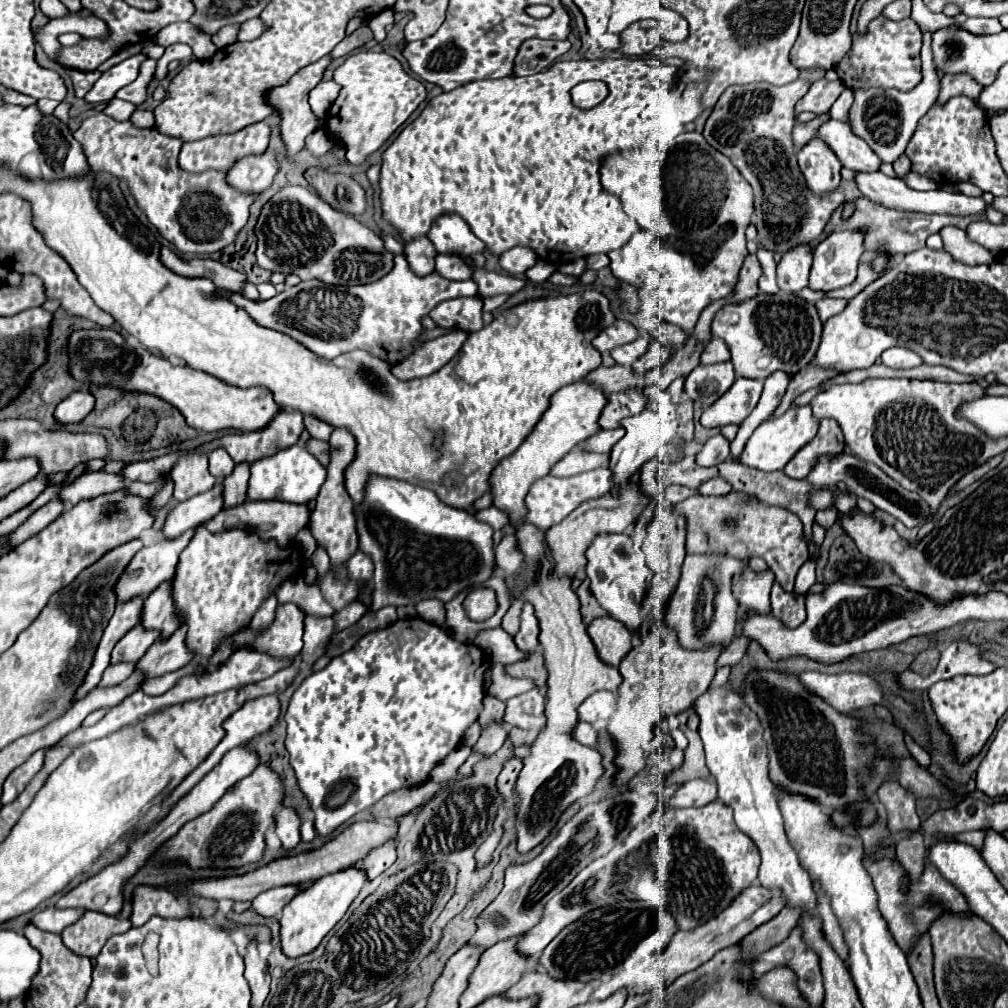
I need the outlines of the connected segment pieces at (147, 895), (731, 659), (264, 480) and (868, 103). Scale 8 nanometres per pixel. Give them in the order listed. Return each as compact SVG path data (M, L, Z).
M145 884L135 886L131 902L131 918L129 918L131 924L141 926L155 914L163 918L181 918L191 914L191 908L179 904L177 898L165 888Z
M735 636L733 642L729 644L729 648L719 656L717 664L719 664L719 666L725 666L725 664L733 666L733 664L737 664L737 662L743 658L743 654L747 652L749 642L751 642L751 638L747 638L747 636Z
M299 444L277 450L273 456L259 458L251 464L251 478L249 478L249 500L283 500L305 504L313 500L325 482L325 468Z
M923 32L923 64L925 64L923 80L911 92L895 92L895 90L881 90L881 88L855 92L855 102L851 106L851 116L849 116L851 128L853 132L857 132L857 136L867 140L869 148L883 162L893 162L897 160L897 156L905 152L905 146L913 136L919 118L927 114L927 110L935 104L939 76L933 68L933 60L929 60L929 36L931 32Z

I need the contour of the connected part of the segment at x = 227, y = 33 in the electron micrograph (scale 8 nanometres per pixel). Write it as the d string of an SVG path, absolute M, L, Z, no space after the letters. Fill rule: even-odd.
M229 26L229 28L221 28L221 32L217 32L215 36L213 36L213 42L215 42L215 46L217 48L225 48L225 46L229 46L229 44L233 44L235 42L235 36L237 36L237 30L239 30L239 26Z

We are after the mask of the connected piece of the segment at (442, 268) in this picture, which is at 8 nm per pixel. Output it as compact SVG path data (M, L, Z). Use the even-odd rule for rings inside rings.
M437 254L435 270L451 280L469 280L473 278L473 268L455 254Z

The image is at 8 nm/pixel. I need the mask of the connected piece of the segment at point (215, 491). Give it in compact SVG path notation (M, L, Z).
M215 484L209 492L199 494L195 498L189 498L185 502L179 502L177 508L173 508L163 524L165 538L173 540L181 536L187 530L193 530L195 526L211 520L217 512L223 508L223 494L221 484Z

